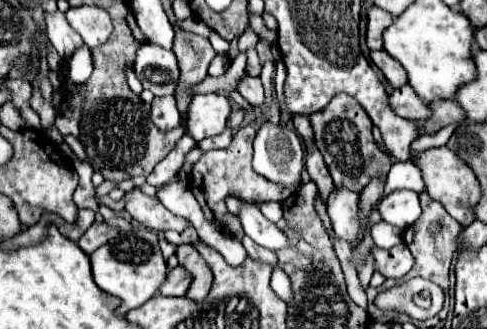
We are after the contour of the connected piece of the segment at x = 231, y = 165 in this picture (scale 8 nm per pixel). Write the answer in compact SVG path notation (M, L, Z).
M242 126L234 134L234 140L226 150L210 150L202 156L202 160L198 164L194 164L192 180L190 180L190 188L192 188L200 208L204 212L206 220L210 224L214 224L218 230L224 230L226 234L236 238L238 242L242 242L244 232L242 232L238 216L230 214L226 208L228 196L236 196L246 202L258 202L258 200L282 202L282 200L286 200L284 192L280 192L280 188L276 188L276 184L264 180L264 176L254 172L254 168L252 168L252 140L254 140L254 136L256 136L256 130L252 126Z

